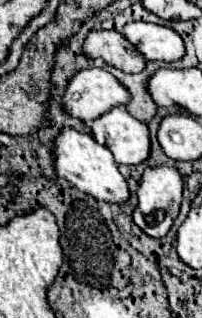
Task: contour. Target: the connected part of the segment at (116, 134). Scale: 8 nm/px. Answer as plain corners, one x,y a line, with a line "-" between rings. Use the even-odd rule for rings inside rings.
114,106
90,124
98,144
110,148
118,164
140,164
148,158
148,126
132,118
124,106

